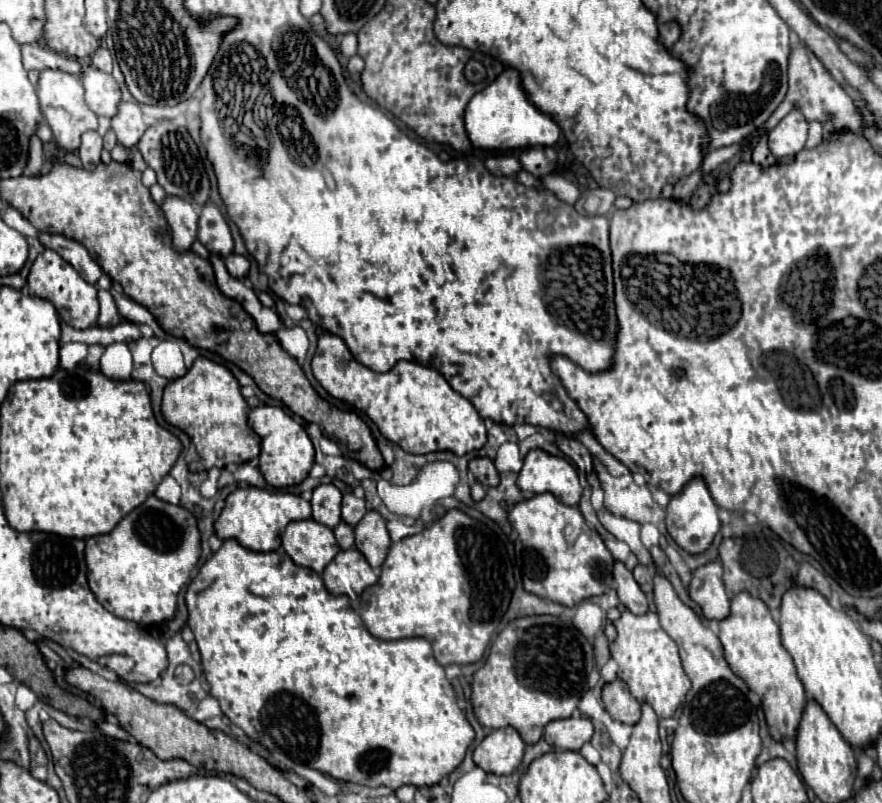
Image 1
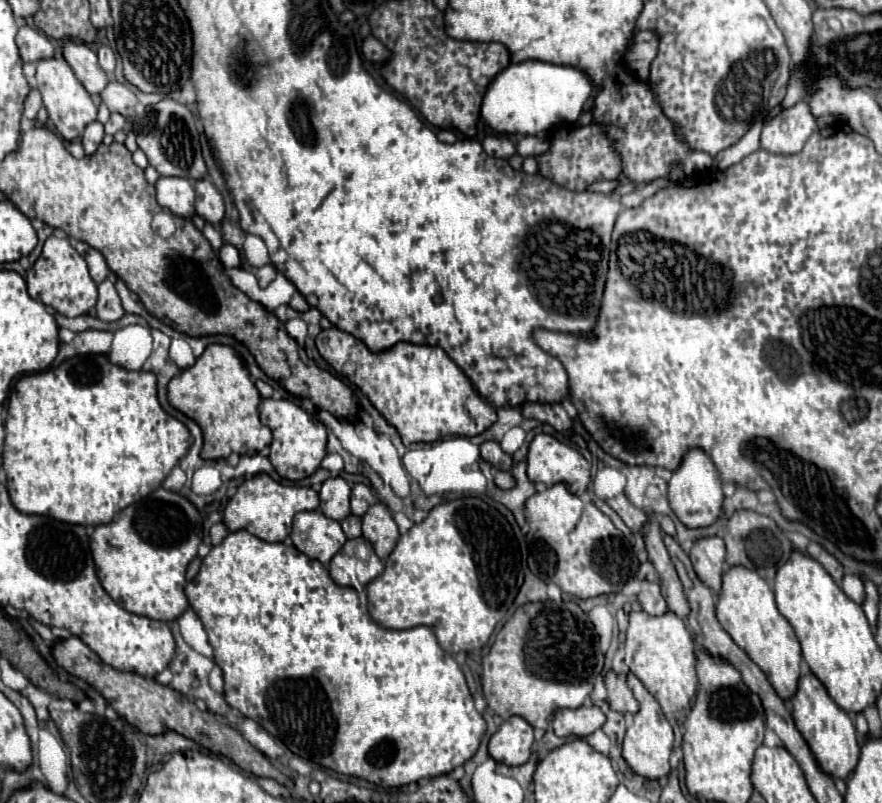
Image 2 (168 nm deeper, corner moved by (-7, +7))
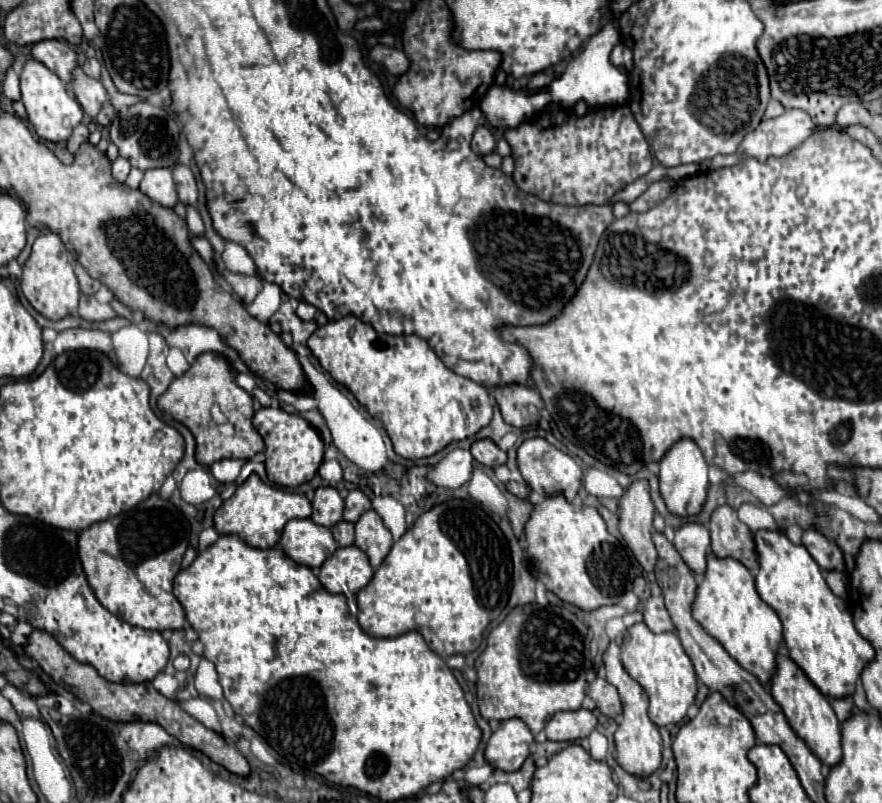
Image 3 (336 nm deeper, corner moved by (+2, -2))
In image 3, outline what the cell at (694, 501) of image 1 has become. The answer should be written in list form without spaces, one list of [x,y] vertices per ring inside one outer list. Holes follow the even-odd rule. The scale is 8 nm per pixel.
[[[681,438],[677,440],[661,458],[661,472],[659,472],[659,484],[661,484],[661,496],[667,504],[667,508],[677,514],[677,516],[693,516],[701,510],[705,498],[707,498],[707,488],[709,488],[709,478],[707,478],[707,462],[691,438]]]

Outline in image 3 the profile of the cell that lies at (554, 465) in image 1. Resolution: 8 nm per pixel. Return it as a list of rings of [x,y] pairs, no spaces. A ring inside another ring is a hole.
[[[529,438],[517,448],[517,464],[521,470],[523,480],[531,486],[531,490],[539,494],[563,494],[569,502],[579,492],[581,486],[581,468],[579,464],[565,452],[557,450],[553,444],[549,444],[545,438]]]

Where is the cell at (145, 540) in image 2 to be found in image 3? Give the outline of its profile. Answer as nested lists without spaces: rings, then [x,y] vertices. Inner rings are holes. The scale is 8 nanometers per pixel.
[[[151,494],[131,512],[91,524],[79,534],[79,558],[97,600],[127,624],[149,630],[181,630],[185,610],[173,596],[173,578],[189,546],[189,522],[169,502]]]

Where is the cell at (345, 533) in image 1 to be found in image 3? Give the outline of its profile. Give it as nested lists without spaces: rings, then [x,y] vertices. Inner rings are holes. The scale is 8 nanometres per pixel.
[[[339,522],[331,528],[333,532],[333,538],[337,540],[339,546],[351,546],[353,540],[355,540],[355,532],[353,532],[353,524],[351,522]]]

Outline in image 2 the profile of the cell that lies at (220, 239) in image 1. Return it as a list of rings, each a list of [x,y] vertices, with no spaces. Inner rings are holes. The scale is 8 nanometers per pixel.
[[[210,179],[194,183],[196,187],[196,213],[210,225],[222,225],[224,221],[224,201]]]

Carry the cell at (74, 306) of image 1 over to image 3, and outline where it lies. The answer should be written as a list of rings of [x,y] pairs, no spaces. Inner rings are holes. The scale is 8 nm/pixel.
[[[45,232],[45,234],[37,236],[31,256],[23,264],[21,290],[23,290],[25,298],[29,300],[29,304],[49,320],[61,320],[77,310],[79,296],[81,296],[79,282],[77,282],[75,272],[69,264],[69,252],[57,234]]]

